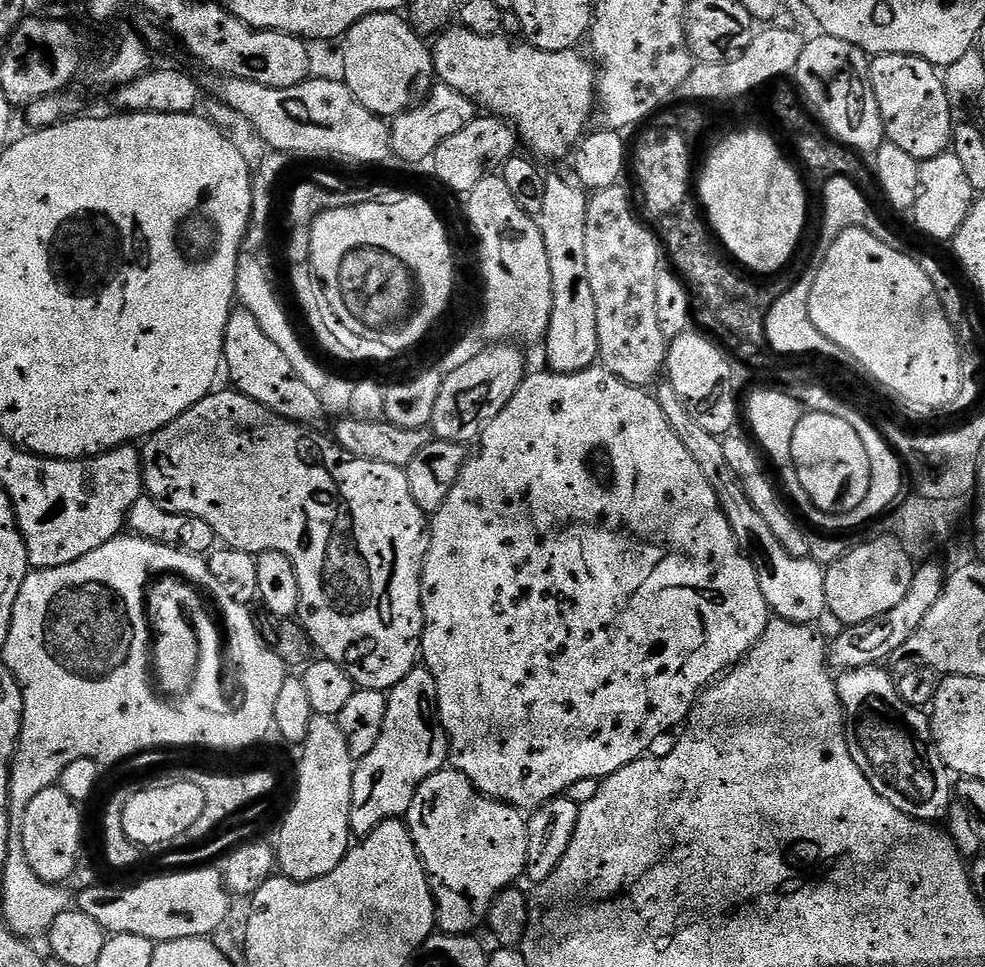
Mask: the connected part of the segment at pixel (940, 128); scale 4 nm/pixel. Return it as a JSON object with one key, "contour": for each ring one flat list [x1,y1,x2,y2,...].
{"contour":[[886,54,871,61,870,71,887,143,899,146,921,162,938,158,938,154,951,149,954,105,948,99,944,77,935,64,917,56]]}

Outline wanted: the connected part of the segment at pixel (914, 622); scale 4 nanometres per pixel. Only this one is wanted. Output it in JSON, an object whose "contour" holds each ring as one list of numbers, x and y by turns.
{"contour":[[921,563,913,571,910,590,906,590,906,598,902,598,902,602,898,602,898,606,894,606,894,610,890,610,884,616,881,616,879,620,867,620,861,624,847,625,843,629,844,633,833,644,831,641,830,647,827,649,827,654,833,669,851,670,854,668,874,668,883,665,902,646,906,646,906,642,910,642,910,638,914,638,914,633,918,631,918,626,922,626,926,614,930,614,931,608,934,607,934,602,938,602,938,598,942,598,942,594,944,593,946,571,944,572,942,565,934,563]]}

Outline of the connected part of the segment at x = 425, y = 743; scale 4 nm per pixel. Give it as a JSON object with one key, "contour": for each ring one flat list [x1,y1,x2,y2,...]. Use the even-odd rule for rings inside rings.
{"contour":[[417,666,394,687,387,689,386,722,378,734,378,746,355,765,352,774,352,836,363,838,387,820,407,817,418,786,430,774,445,771,450,760,448,733,440,723,440,707,434,674]]}

